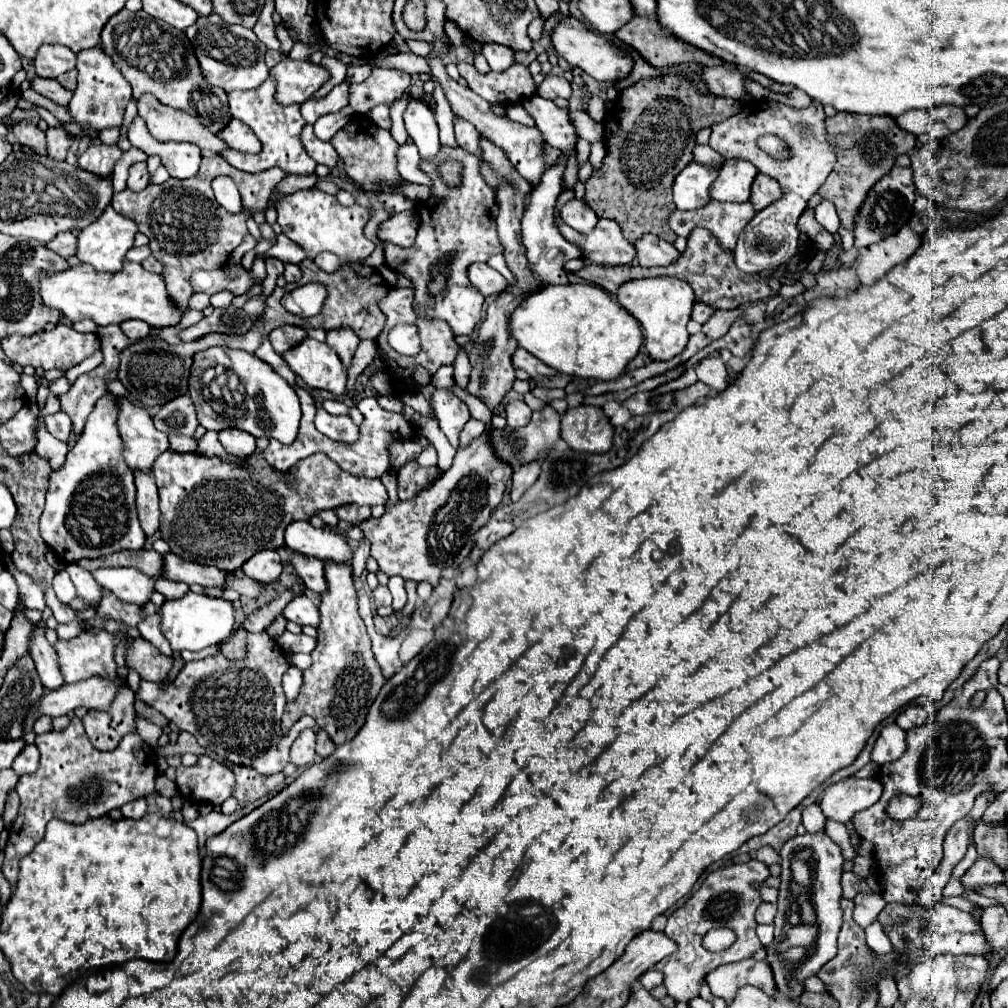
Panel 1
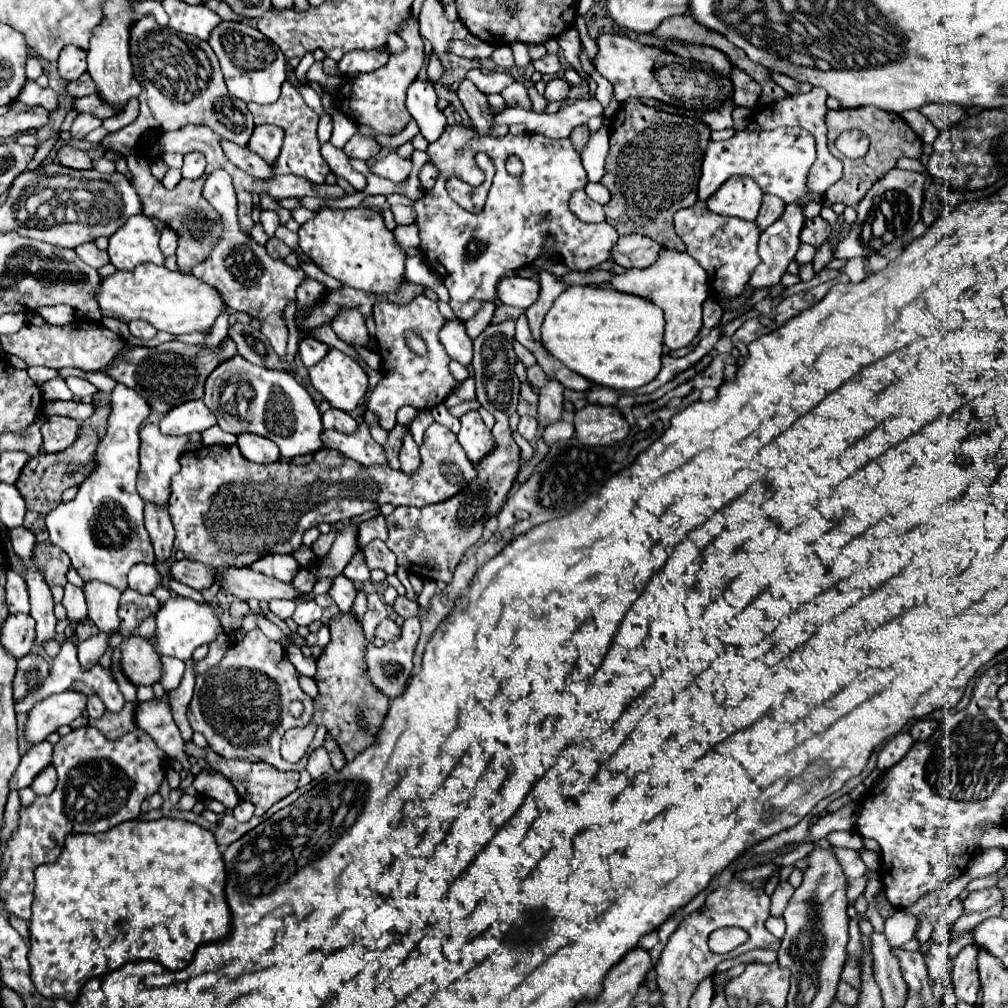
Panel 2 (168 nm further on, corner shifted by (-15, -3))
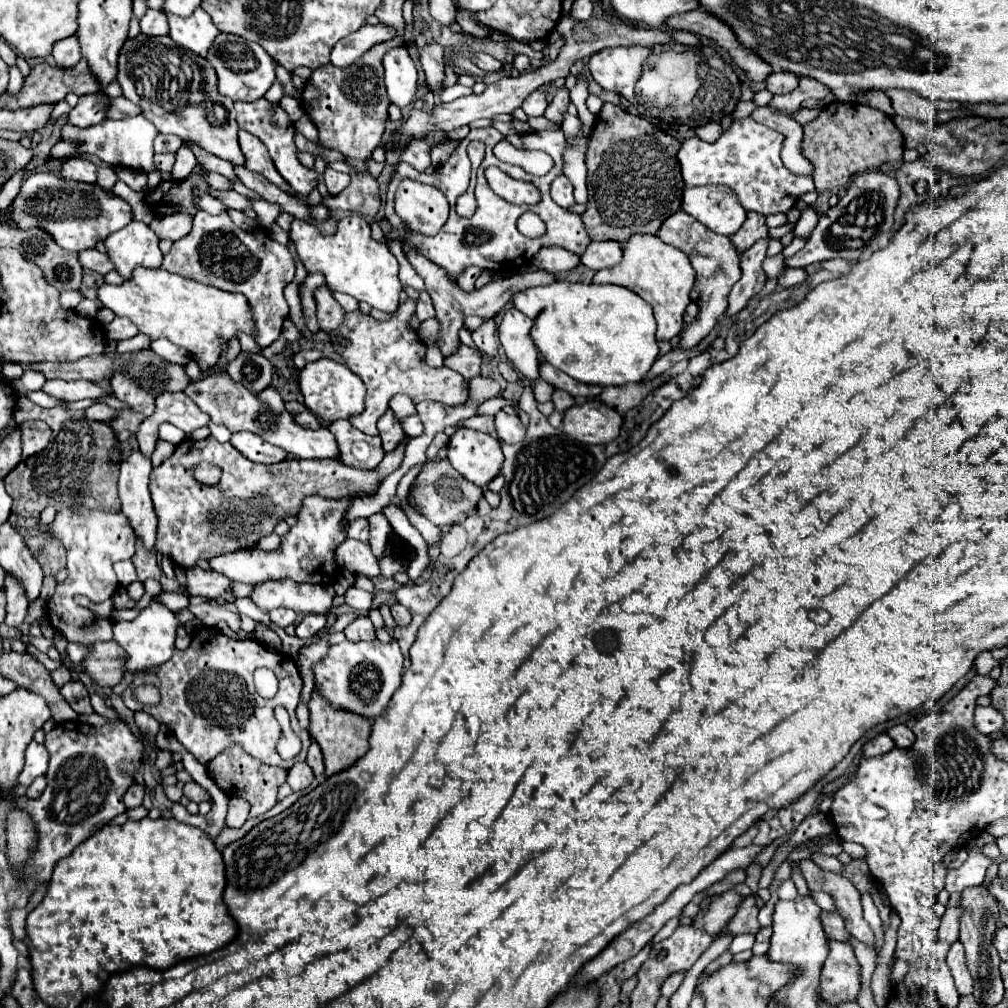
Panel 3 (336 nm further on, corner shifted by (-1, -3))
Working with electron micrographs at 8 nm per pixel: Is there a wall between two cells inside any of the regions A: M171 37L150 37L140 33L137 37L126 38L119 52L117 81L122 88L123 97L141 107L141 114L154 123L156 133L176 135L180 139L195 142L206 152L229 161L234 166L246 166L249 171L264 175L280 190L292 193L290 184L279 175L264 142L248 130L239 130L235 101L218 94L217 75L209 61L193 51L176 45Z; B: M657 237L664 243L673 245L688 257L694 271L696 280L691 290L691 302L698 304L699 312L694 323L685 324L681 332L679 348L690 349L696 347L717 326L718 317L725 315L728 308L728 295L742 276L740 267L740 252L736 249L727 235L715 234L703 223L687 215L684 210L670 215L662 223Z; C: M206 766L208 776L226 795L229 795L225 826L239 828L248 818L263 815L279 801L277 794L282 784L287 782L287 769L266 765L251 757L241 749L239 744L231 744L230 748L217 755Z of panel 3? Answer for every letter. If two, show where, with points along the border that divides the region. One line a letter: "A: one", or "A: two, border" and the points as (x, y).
A: two, border (239, 130), (238, 143), (245, 165)
B: one
C: two, border (229, 796), (240, 796), (249, 804), (249, 817)

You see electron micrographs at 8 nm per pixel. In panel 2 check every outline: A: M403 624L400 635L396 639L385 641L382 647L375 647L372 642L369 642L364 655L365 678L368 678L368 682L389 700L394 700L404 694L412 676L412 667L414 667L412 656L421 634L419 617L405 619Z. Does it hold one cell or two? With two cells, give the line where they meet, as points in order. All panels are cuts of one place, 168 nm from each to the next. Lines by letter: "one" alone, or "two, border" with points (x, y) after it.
A: one

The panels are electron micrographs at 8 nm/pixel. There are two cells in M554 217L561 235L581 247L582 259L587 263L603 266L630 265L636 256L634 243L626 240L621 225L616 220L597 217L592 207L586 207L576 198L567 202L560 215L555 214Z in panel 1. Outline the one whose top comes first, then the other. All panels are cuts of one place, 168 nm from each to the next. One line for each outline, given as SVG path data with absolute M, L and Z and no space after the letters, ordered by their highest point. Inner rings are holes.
M573 198L563 206L559 217L566 226L570 226L582 235L588 235L593 232L598 222L600 222L600 217L597 217L592 207L586 207L576 198Z
M558 215L555 222L561 235L582 249L582 259L603 266L630 265L636 256L634 243L626 240L616 220L600 218L597 227L588 235L579 234L563 223Z

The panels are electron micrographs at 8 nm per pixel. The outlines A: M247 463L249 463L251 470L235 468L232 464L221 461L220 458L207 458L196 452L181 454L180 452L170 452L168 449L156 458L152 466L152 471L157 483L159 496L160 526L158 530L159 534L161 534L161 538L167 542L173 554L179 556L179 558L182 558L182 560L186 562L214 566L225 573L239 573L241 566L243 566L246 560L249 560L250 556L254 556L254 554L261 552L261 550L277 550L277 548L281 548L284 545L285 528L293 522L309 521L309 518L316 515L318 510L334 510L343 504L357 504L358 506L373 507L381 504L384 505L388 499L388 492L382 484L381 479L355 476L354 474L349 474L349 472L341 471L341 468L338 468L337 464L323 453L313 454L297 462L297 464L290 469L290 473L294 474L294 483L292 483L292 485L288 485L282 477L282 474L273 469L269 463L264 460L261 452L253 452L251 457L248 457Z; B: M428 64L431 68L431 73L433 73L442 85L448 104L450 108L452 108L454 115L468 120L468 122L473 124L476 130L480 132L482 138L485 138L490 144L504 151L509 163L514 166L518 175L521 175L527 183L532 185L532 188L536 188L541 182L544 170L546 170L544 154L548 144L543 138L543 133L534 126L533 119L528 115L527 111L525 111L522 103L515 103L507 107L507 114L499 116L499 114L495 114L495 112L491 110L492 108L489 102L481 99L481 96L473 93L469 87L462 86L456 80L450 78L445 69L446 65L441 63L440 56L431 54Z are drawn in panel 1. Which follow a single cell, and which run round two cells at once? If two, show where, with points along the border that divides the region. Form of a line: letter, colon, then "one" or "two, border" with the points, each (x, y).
A: one
B: two, border (507, 113), (515, 121), (533, 125)

